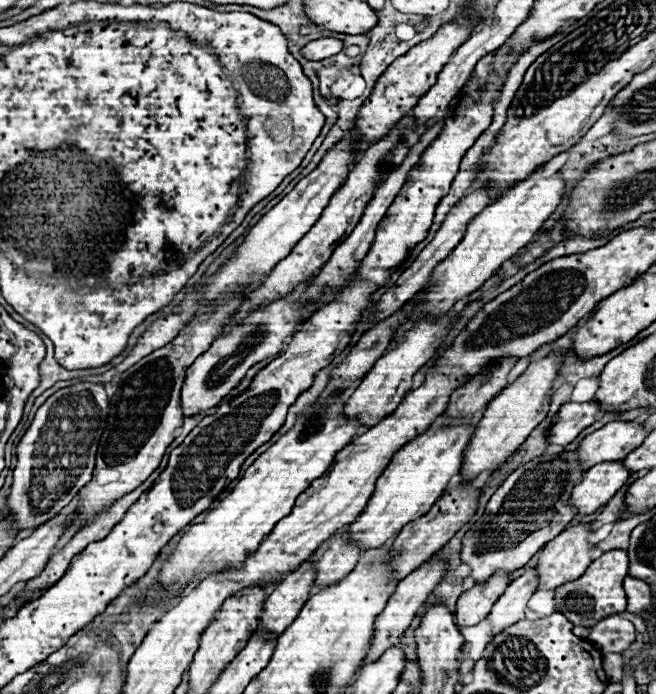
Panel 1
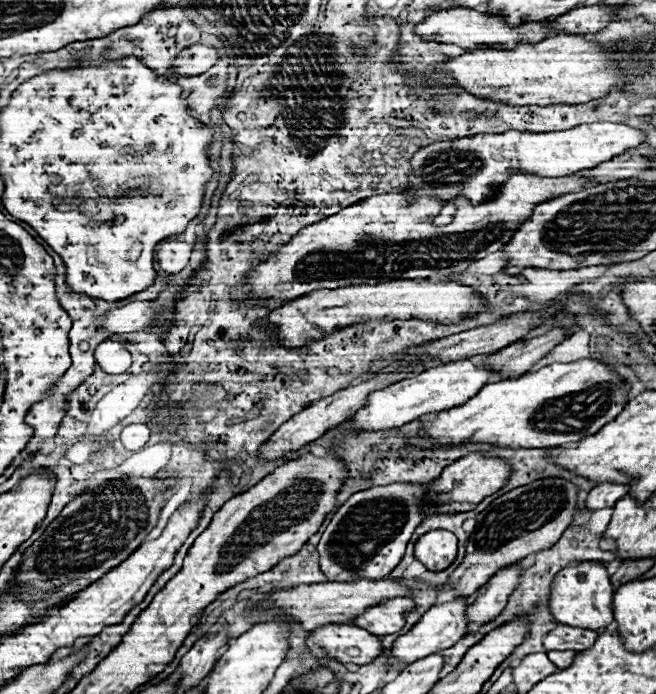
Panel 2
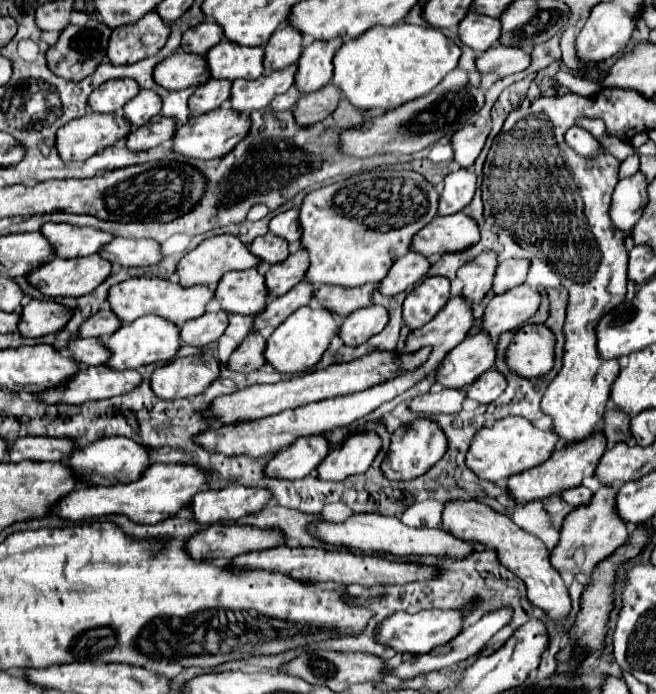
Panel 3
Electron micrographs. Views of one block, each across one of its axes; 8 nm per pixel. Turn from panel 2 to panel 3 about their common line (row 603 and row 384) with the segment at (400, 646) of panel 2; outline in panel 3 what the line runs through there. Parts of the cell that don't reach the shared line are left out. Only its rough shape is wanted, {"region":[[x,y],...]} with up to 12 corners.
{"region":[[484,332],[462,340],[444,358],[436,380],[466,388],[496,360]]}

